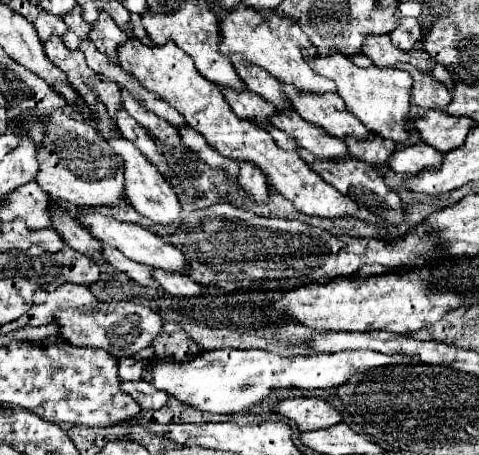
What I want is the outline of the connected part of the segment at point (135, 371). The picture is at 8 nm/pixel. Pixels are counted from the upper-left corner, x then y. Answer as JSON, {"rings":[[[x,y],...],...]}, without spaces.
{"rings":[[[119,358],[121,380],[143,380],[143,374],[151,370],[151,364],[137,364],[135,358]]]}

